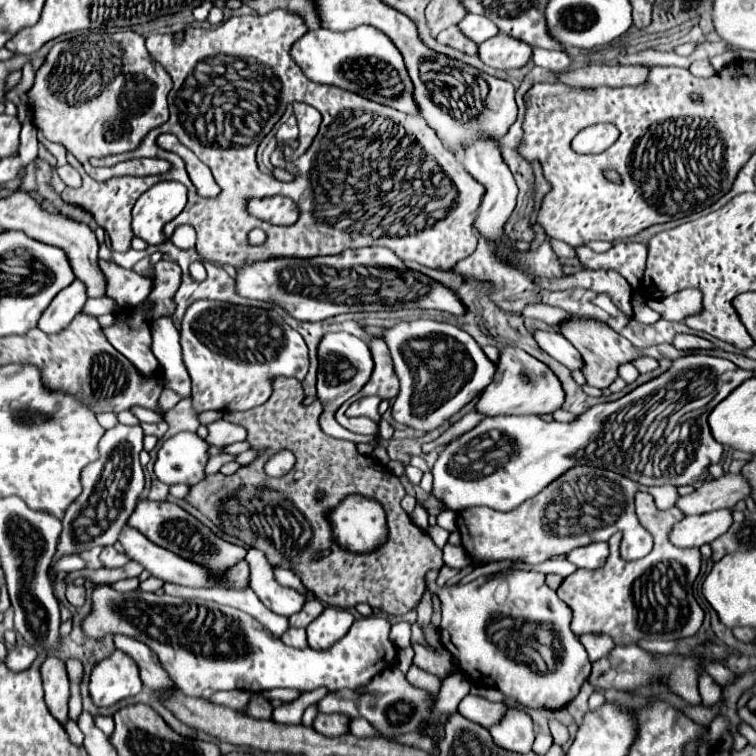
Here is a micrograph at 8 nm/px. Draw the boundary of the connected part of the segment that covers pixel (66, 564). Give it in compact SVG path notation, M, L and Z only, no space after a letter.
M78 555L63 556L54 566L54 570L58 572L72 572L86 568L85 562Z

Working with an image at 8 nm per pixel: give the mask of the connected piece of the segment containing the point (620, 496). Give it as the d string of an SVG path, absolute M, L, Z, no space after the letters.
M575 466L567 470L557 482L551 482L541 494L529 498L511 512L495 512L489 508L467 508L459 512L457 526L461 532L463 548L475 562L487 564L495 560L521 560L525 564L541 564L555 556L565 556L569 550L587 546L591 542L607 542L617 530L623 532L621 556L625 560L637 560L649 554L653 538L637 526L633 498L637 492L653 496L659 510L667 510L679 498L675 486L641 486L621 474L605 468Z

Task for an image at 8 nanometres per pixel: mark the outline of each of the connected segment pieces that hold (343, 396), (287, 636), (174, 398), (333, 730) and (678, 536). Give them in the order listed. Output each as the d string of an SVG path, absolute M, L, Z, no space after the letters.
M331 332L319 342L319 372L317 372L317 396L325 410L337 412L337 408L357 394L371 378L373 358L369 346L353 334Z
M289 628L289 630L281 636L281 640L283 640L287 646L293 646L293 648L305 648L305 646L309 646L305 628Z
M165 388L163 394L159 396L159 408L161 408L163 412L167 412L169 408L173 408L177 402L179 402L179 396L177 396L173 390L169 390L169 388Z
M319 714L313 722L313 728L323 736L339 736L349 732L347 722L349 718L343 714Z
M715 510L699 516L685 516L669 534L669 542L683 548L701 548L723 536L731 526L731 510Z

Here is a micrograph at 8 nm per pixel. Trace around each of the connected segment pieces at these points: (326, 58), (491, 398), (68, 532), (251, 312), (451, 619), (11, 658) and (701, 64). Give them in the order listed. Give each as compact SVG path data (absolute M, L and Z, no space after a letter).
M357 26L349 32L333 32L325 28L311 30L291 46L291 58L307 74L307 78L317 84L345 88L373 102L393 106L407 114L417 114L413 84L403 64L403 56L395 44L373 26Z
M517 348L501 350L495 380L485 388L485 392L477 400L477 410L487 416L497 414L553 414L561 408L565 400L565 392L561 388L559 378L537 358L529 356Z
M117 424L107 430L99 442L99 458L81 472L83 492L67 508L63 518L63 532L57 546L57 556L79 554L93 546L109 546L117 540L127 518L131 516L139 494L143 490L143 470L139 464L139 452L143 450L141 426Z
M193 302L181 320L181 346L183 362L193 380L193 408L205 410L249 410L255 404L265 404L273 392L273 378L293 376L303 380L309 368L307 344L297 330L283 322L275 310L237 306L229 302Z
M505 570L487 578L475 594L467 594L467 584L437 588L441 600L441 642L459 660L461 672L477 684L481 680L485 686L499 688L505 696L511 696L523 708L545 708L561 710L565 708L583 686L591 672L591 662L571 632L571 610L559 600L555 590L545 584L545 574L535 570Z
M15 646L9 650L7 654L7 660L5 664L13 670L13 672L19 672L19 670L25 670L29 668L37 658L37 650L33 650L33 646Z
M699 60L699 62L693 62L689 70L691 70L691 74L701 76L701 78L707 78L707 76L713 76L713 74L715 74L715 70L713 70L713 66L711 66L711 62L709 62L709 60Z

